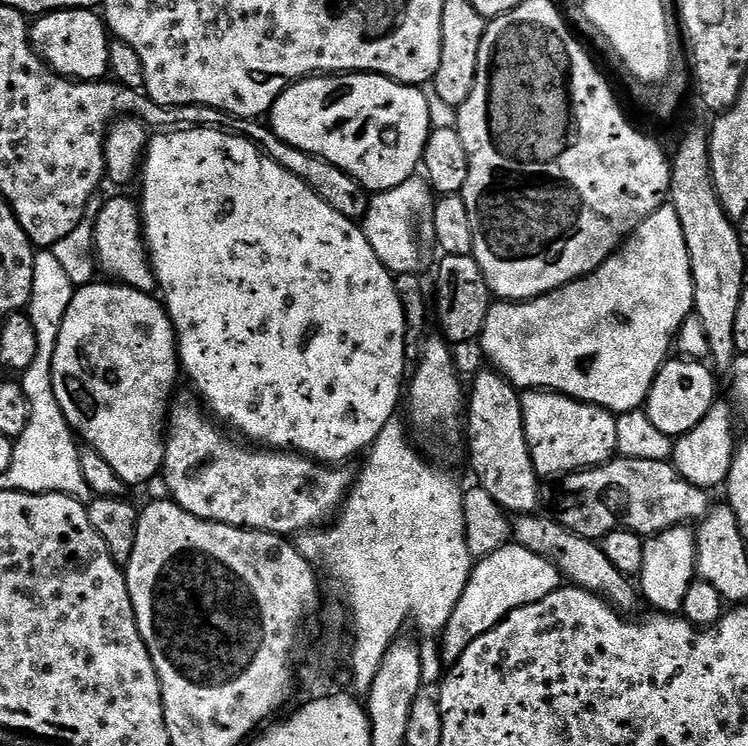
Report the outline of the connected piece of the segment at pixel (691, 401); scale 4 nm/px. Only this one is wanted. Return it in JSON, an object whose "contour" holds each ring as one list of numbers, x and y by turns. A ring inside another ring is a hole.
{"contour":[[669,358,658,370,652,383,652,389,646,401,646,411,650,422,662,430,662,434,678,437,694,430,702,418,717,403,716,380,712,377,713,369,707,363,687,358]]}

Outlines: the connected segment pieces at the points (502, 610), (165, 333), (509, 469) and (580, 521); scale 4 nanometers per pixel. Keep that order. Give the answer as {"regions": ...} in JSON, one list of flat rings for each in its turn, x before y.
{"regions":[[[509,542,503,548,494,550,494,554,477,559,466,582,466,590,439,637,440,656,445,665,456,664,474,638,489,632,511,612,554,594,561,584,560,571,554,565,546,562,546,558,538,558,538,554,530,554,530,550,515,542]],[[93,282,87,284,85,288,73,291,70,310,66,310,66,318,62,318,62,330,58,334,58,346,54,350,54,366,52,367,54,394,58,398,58,406,62,406,62,414,68,420,73,433,87,447,98,450,98,454,102,454,102,458,106,458,106,462,110,462,110,466,114,466,114,474,118,474,118,478,122,478,125,485,140,484,140,486,144,486,148,481,161,475,164,466,164,441,168,410,178,388,176,375,179,377,182,372,180,354,176,351,176,331,172,320,168,317,168,309,153,293,134,290,130,286,115,282,100,283]],[[484,366,484,369,473,378,472,384,470,380,470,395,466,400,466,460,472,463,472,472,476,475,475,483,482,489,486,490,486,494,490,494,490,498,494,498,494,502,498,502,498,506,502,506,504,511,509,514,515,514,516,516,527,516,535,513,536,508,540,504,540,484,542,484,542,478,534,470,534,462,532,461,532,455,528,449,528,443,526,442,526,430,524,429,524,419,522,418,522,402,520,401,521,393,509,382,507,378,500,375,499,372,493,370,491,367]],[[613,458,607,464,601,464,599,468,583,468,581,472,569,472,559,481,559,484,554,519,566,530,597,542,618,530,634,532,643,538,657,536,659,532,699,522,710,511,709,493,705,489,686,482,686,478,682,478,682,474,678,474,678,470,672,467,668,460]]]}

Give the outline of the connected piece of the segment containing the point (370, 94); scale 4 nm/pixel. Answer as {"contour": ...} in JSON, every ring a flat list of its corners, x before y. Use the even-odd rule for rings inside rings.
{"contour":[[371,72,317,74,289,84,288,89,281,96,276,97,270,113,270,127,273,132,278,134,278,138,282,138,282,142,286,142,298,150,306,150,306,154,316,156,320,160,325,160,342,170,346,170,346,174,353,176,362,187,367,188,372,194,385,192,394,186,402,186,402,182,406,182,411,176,417,175,424,159,424,147,428,141,428,134,433,129,430,122,430,110,426,110,426,98,419,87,399,84,396,80,391,80,389,76,378,76]]}

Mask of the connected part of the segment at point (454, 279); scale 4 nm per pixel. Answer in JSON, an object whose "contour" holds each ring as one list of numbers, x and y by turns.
{"contour":[[454,254,453,256,441,255,439,257,440,265,436,268,436,296,434,292,434,320,440,323,443,339,447,340,449,345,468,344,479,341,486,326,486,314,492,309,494,297,486,278,482,274,482,266,478,266,475,256,463,256]]}

